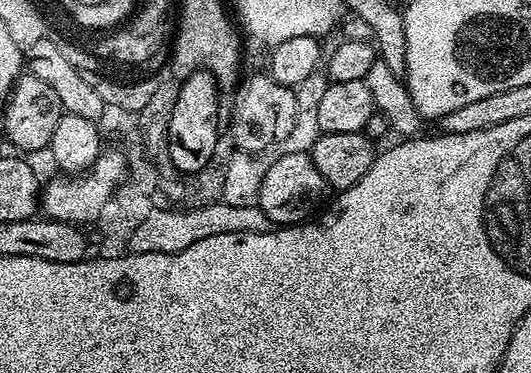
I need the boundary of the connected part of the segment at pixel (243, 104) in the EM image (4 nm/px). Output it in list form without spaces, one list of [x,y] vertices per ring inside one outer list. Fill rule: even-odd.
[[[255,73],[249,78],[244,80],[243,86],[235,95],[237,104],[233,107],[231,128],[233,145],[238,151],[265,153],[268,147],[273,147],[276,143],[284,144],[288,140],[296,121],[297,93],[294,88],[275,81],[268,73]]]

